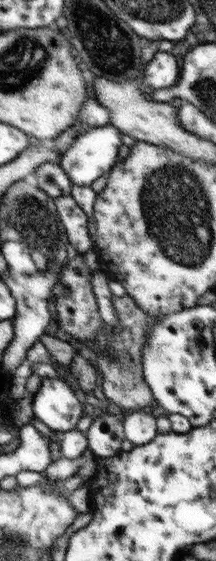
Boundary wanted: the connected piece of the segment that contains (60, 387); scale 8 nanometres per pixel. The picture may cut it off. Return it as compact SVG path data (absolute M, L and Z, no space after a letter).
M42 377L40 388L32 395L31 405L36 419L61 435L76 430L84 415L82 398L60 377Z

